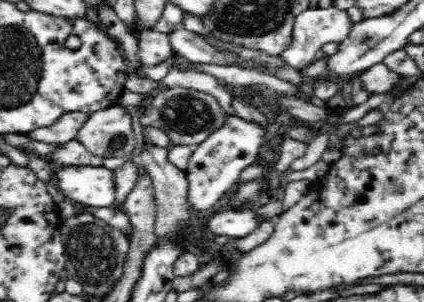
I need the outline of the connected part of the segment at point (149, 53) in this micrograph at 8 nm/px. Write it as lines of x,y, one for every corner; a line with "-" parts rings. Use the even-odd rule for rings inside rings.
141,29
139,46
139,61
147,65
160,65
173,54
170,43
173,36
166,33
156,33

